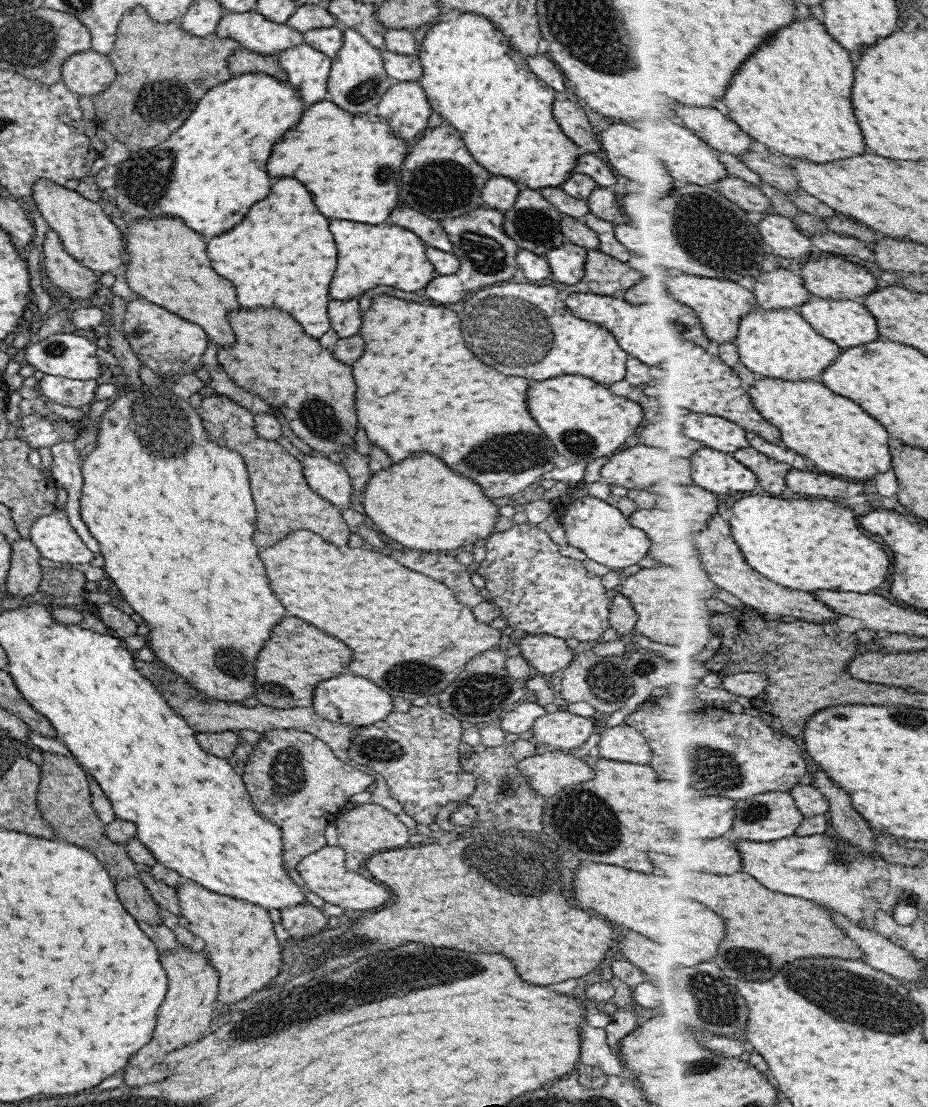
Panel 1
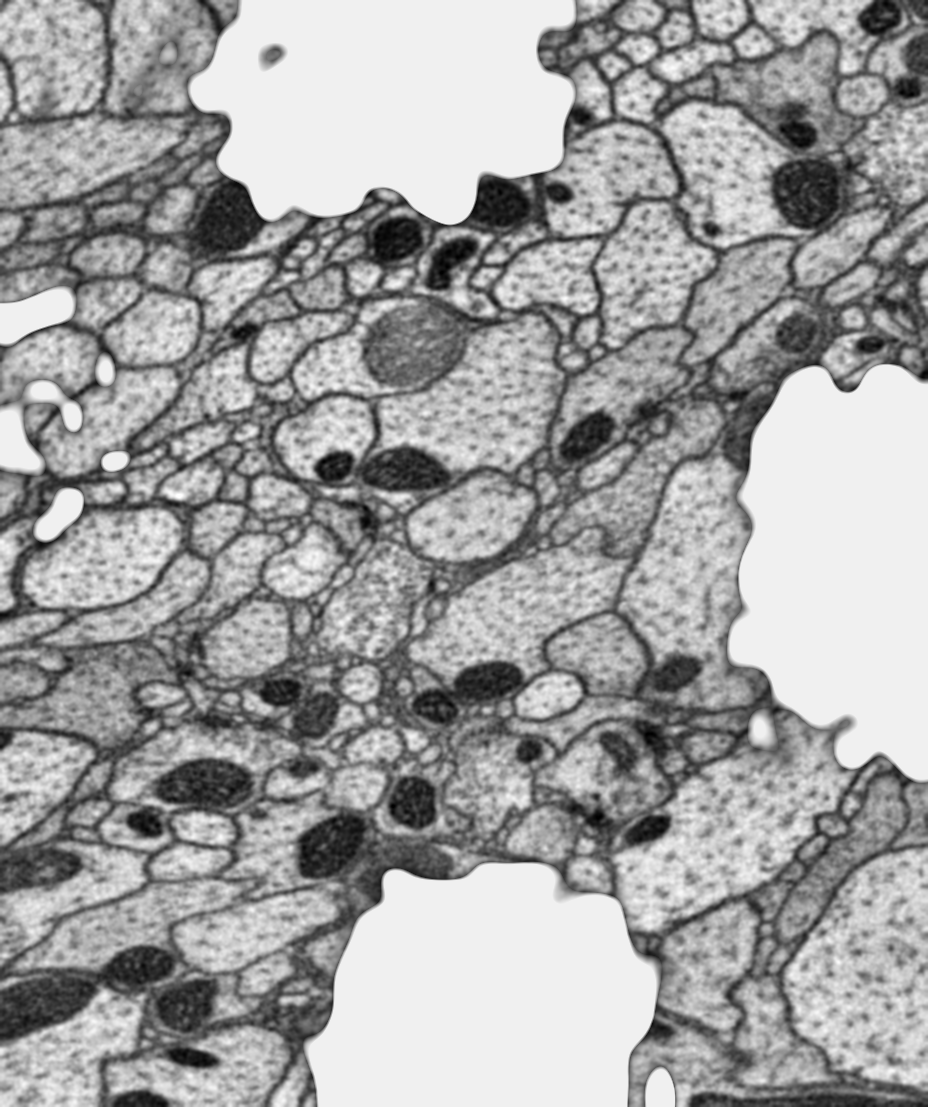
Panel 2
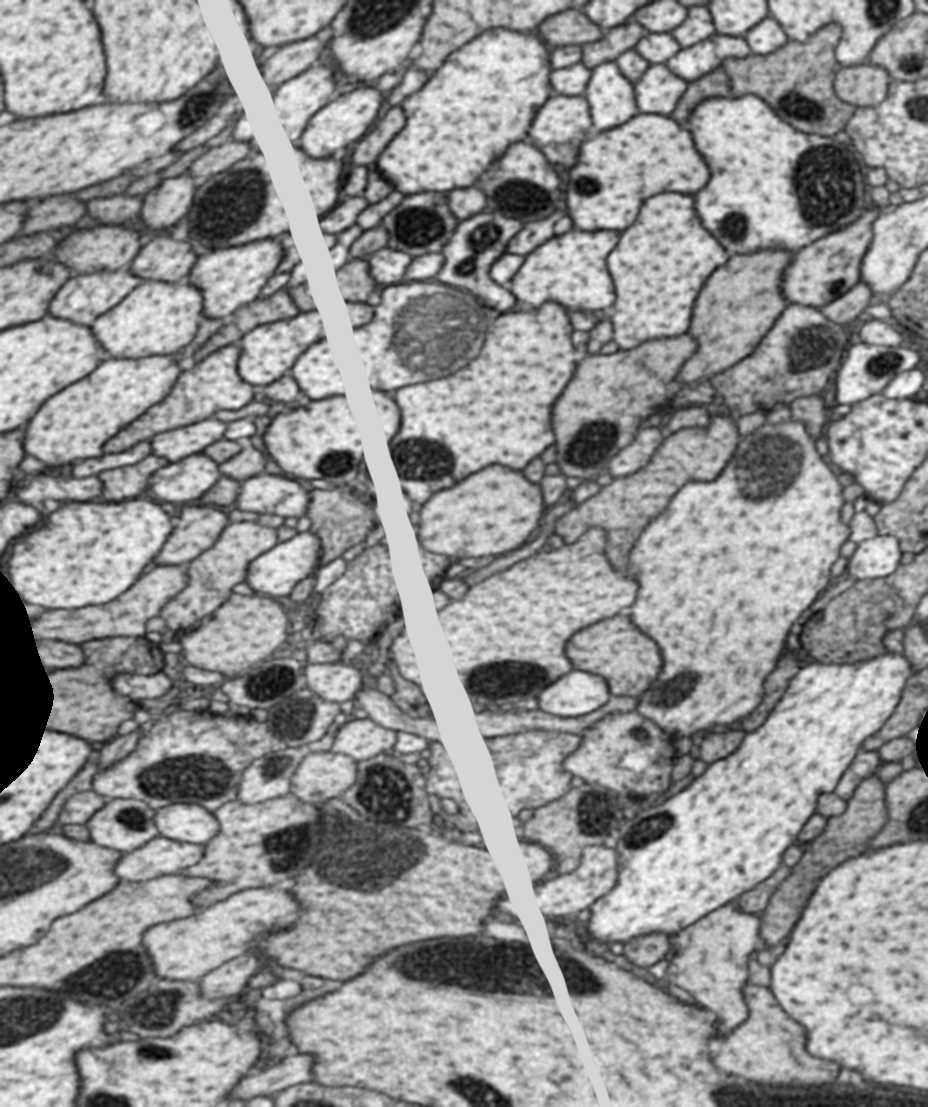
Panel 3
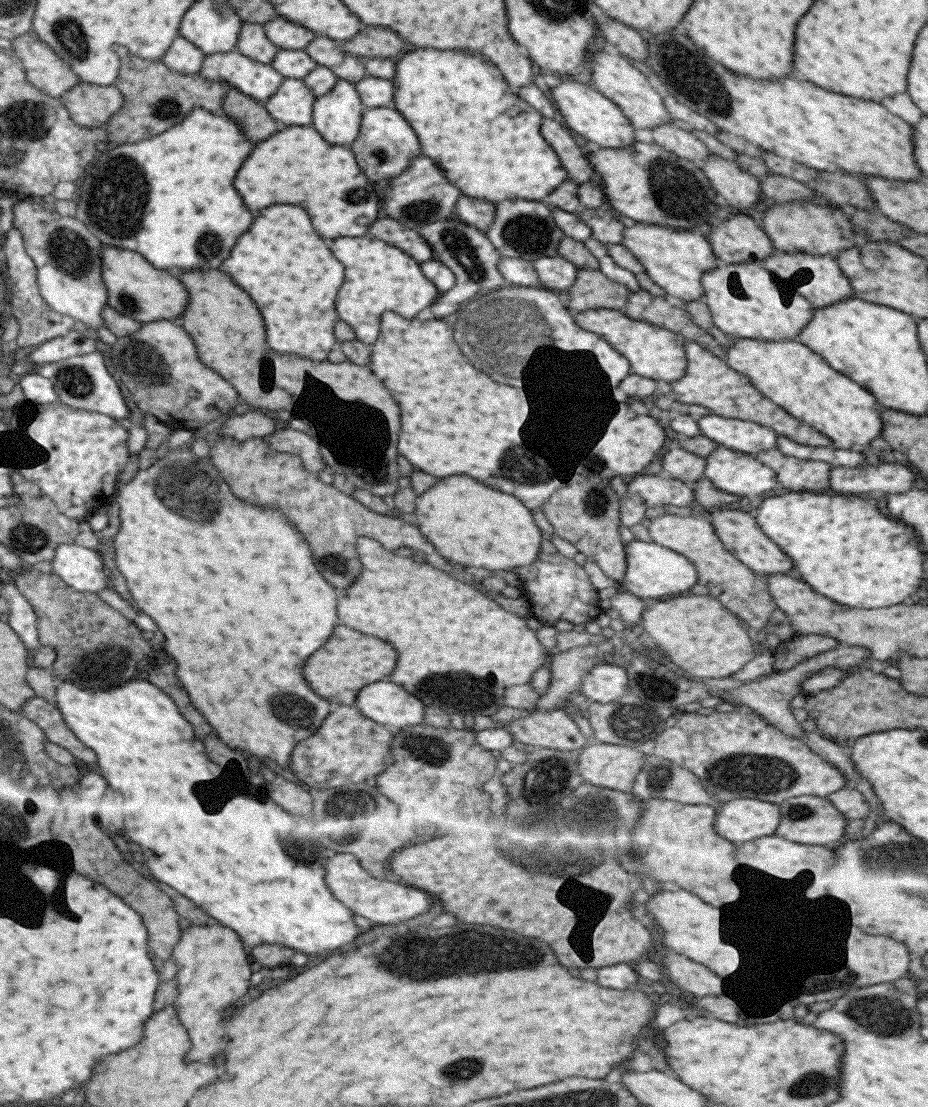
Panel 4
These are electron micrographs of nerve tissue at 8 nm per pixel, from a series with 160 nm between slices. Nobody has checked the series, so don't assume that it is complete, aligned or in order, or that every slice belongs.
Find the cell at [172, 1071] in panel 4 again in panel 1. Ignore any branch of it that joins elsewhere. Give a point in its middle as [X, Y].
[188, 1010]

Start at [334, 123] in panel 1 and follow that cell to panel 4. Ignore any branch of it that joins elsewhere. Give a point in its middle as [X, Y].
[297, 167]

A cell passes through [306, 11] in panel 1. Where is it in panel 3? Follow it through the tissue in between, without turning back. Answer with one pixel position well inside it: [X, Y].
[659, 48]

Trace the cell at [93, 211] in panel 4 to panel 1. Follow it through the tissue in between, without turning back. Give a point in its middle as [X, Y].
[211, 169]

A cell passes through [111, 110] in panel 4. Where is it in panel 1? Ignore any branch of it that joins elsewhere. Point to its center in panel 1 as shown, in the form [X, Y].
[88, 73]

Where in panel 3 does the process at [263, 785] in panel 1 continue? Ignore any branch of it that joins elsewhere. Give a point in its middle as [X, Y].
[625, 752]

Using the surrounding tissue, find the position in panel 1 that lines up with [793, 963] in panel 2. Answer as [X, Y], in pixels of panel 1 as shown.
[156, 964]

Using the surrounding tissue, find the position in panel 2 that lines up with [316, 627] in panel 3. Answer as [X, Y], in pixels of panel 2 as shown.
[328, 634]

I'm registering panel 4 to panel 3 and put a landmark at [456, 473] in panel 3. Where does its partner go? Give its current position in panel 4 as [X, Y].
[490, 478]

